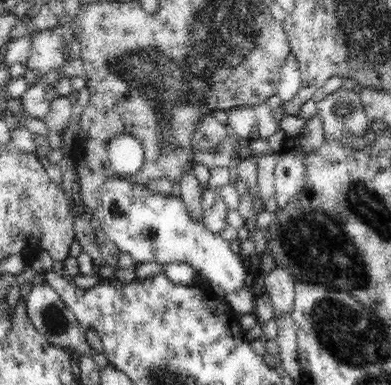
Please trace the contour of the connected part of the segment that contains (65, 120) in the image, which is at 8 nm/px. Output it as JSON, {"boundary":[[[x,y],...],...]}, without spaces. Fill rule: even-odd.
{"boundary":[[[57,96],[51,101],[49,113],[44,119],[48,128],[47,139],[50,141],[52,150],[59,150],[63,147],[62,135],[69,127],[70,117],[72,117],[72,101],[68,96]]]}

